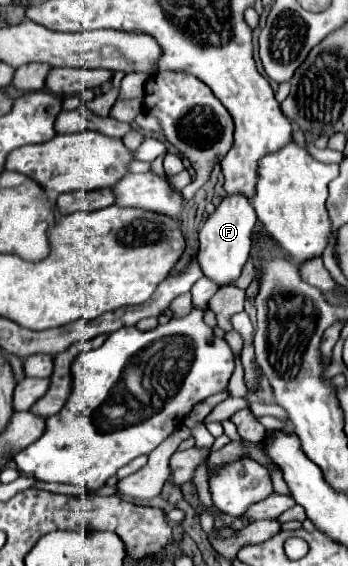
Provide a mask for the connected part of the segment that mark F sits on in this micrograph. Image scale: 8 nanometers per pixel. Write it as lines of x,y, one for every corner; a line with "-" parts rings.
232,194
226,196
216,210
206,218
206,222
200,228
200,250
198,250
198,262
202,266
204,276
214,280
218,286
228,286
232,280
236,280
250,256
252,250
252,228
256,224
256,212
244,194

